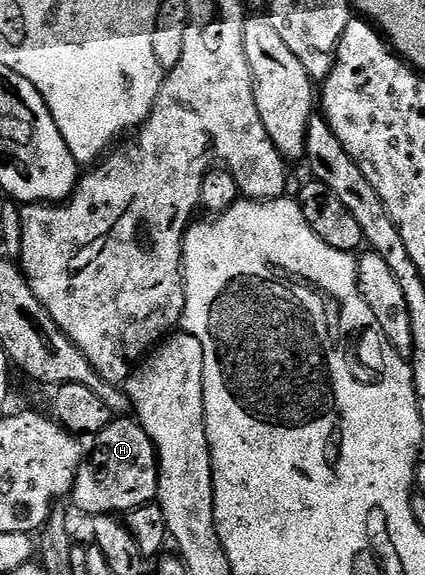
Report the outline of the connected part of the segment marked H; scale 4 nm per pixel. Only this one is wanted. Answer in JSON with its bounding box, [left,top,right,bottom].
[71,419,157,515]

